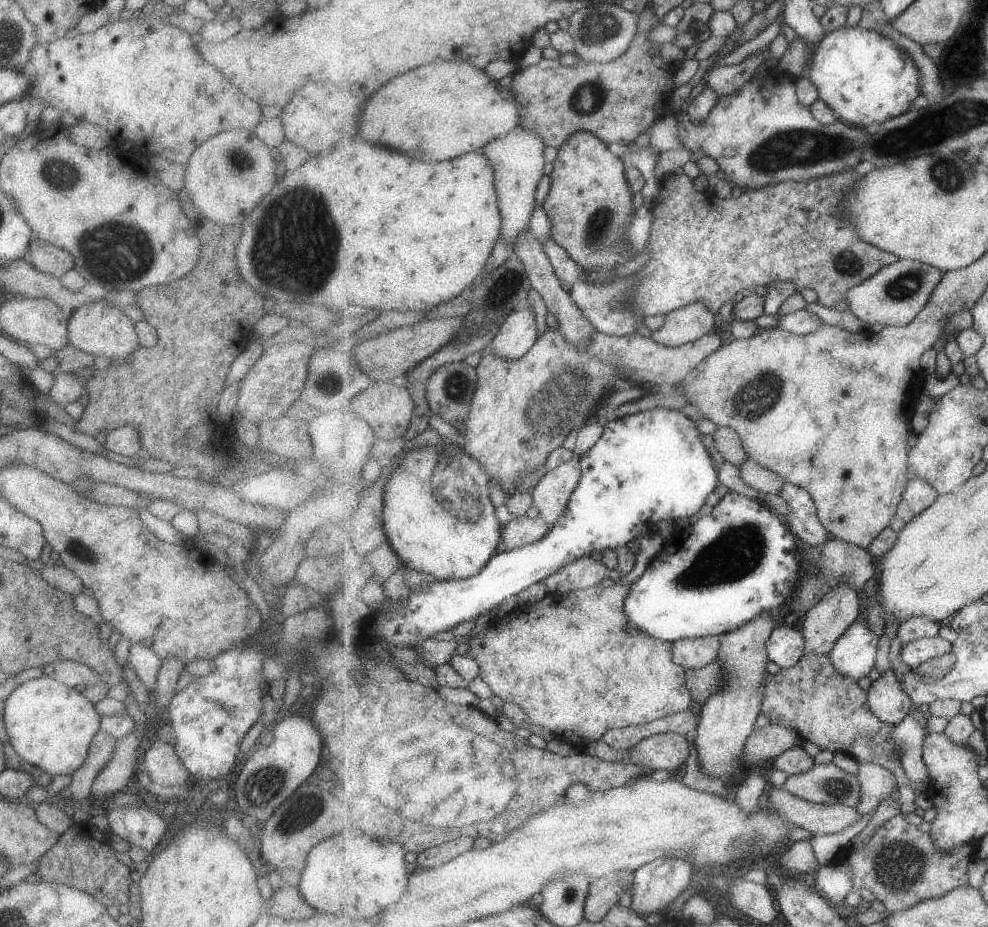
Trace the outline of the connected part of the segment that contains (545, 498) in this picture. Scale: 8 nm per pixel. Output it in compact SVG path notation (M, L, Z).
M576 455L567 463L551 470L535 488L535 506L539 509L540 516L553 528L566 512L582 479L581 457Z

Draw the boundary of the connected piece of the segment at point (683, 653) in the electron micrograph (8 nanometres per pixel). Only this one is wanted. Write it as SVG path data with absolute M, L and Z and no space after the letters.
M720 635L685 638L676 642L675 658L677 663L685 666L687 670L701 669L719 658L722 645L723 638Z

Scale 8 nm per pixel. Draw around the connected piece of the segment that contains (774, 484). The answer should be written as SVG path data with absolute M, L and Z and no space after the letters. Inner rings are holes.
M752 458L738 468L741 471L740 476L748 486L766 494L780 495L788 484L781 474L762 466L762 463Z

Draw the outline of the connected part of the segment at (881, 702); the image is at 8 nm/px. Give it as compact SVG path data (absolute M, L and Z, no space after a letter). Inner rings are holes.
M894 668L887 670L878 680L872 682L869 697L873 711L884 722L894 726L902 724L916 705Z

